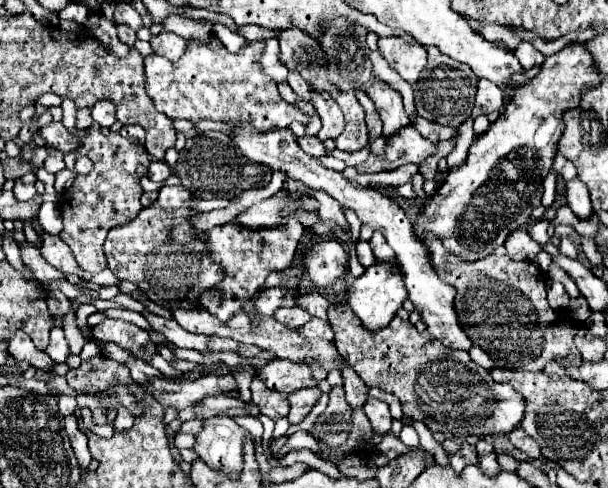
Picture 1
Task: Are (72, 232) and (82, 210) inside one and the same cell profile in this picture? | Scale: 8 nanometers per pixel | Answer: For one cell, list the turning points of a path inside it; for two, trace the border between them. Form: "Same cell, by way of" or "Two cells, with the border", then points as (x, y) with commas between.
Same cell, by way of (73, 230)

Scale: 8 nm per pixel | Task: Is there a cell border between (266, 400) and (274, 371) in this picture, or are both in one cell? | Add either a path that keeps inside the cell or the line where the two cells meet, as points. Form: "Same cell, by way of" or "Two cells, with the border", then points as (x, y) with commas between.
Two cells, with the border (254, 378), (258, 378), (261, 382), (263, 382), (263, 384), (267, 388), (269, 388), (269, 390), (276, 390), (277, 392), (285, 393), (288, 395)

